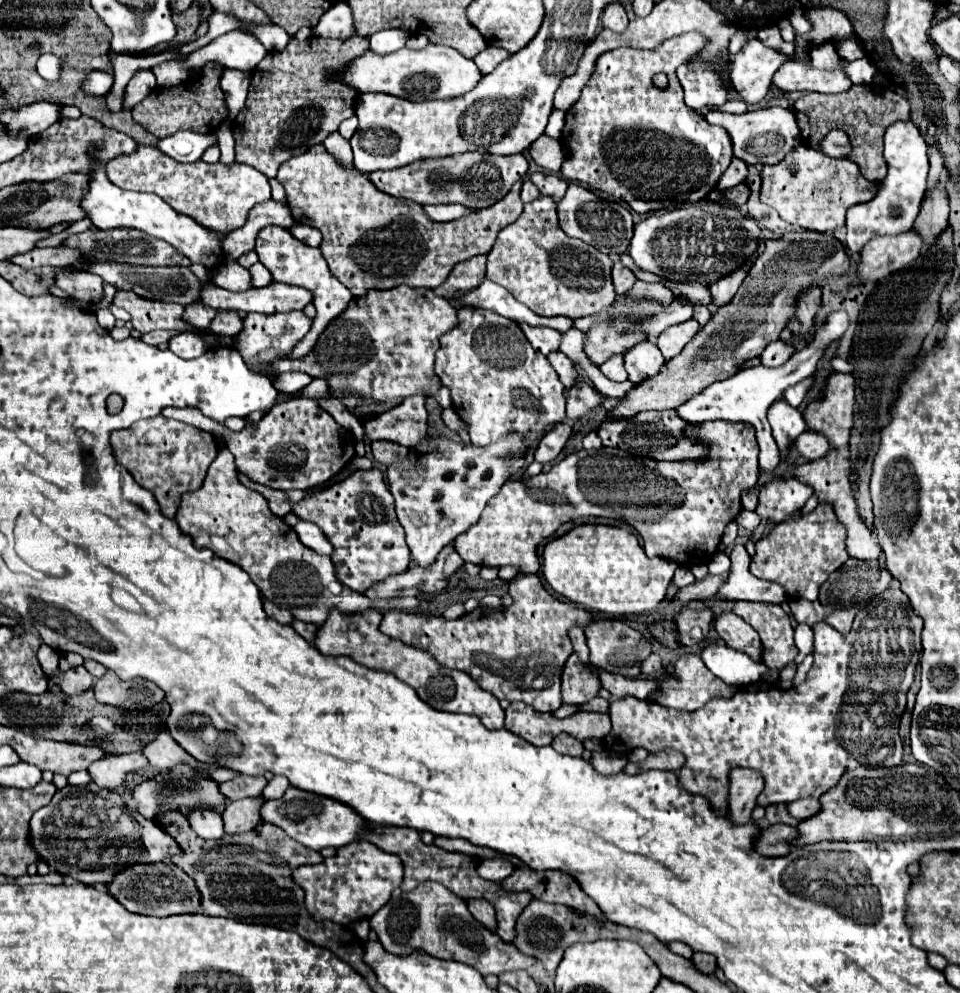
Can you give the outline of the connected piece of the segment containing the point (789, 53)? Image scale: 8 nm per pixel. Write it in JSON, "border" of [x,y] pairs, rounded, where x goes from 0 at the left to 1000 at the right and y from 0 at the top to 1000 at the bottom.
{"border":[[[810,26],[792,29],[790,38],[797,46],[817,54],[821,58],[826,57],[828,46],[825,42],[818,42],[815,39]]]}

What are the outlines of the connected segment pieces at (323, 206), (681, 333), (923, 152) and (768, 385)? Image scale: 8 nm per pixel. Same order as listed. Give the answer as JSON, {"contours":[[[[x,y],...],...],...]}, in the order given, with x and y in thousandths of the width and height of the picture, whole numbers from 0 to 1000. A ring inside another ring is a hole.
{"contours":[[[[335,145],[296,163],[288,179],[298,189],[298,201],[306,220],[313,220],[313,224],[321,228],[329,228],[335,234],[335,258],[340,260],[344,274],[369,298],[379,298],[385,290],[404,292],[417,286],[429,290],[456,290],[473,266],[496,256],[508,256],[519,234],[533,226],[544,213],[544,181],[540,181],[527,199],[515,207],[473,224],[452,224],[446,232],[431,222],[431,216],[440,213],[433,203],[392,191],[381,175],[350,165]]],[[[723,320],[710,324],[710,326],[704,326],[704,328],[698,328],[694,330],[688,338],[685,338],[685,350],[690,354],[690,359],[694,363],[702,361],[704,356],[708,356],[708,352],[725,338],[727,334],[727,324]]],[[[931,123],[925,127],[921,137],[921,159],[925,165],[925,175],[919,181],[917,195],[910,201],[892,205],[883,209],[881,220],[881,246],[888,256],[896,256],[900,246],[917,237],[931,237],[946,233],[951,229],[958,201],[965,191],[965,175],[967,175],[967,147],[958,137],[958,131],[950,123]]],[[[869,314],[863,320],[863,326],[858,330],[850,332],[844,348],[829,354],[819,367],[815,367],[810,371],[798,371],[794,367],[783,369],[783,371],[771,373],[763,381],[756,381],[754,385],[744,385],[742,389],[738,389],[738,393],[725,397],[725,401],[719,401],[715,407],[704,411],[706,419],[710,419],[715,425],[723,425],[723,427],[729,427],[735,423],[763,423],[763,425],[783,427],[788,431],[788,441],[792,447],[792,471],[796,471],[800,475],[806,473],[813,465],[813,453],[808,453],[808,443],[804,441],[804,433],[798,423],[798,415],[800,415],[802,407],[808,401],[813,401],[821,389],[829,389],[831,385],[842,381],[850,373],[850,365],[854,363],[858,350],[865,344],[873,342],[881,334],[881,330],[883,330],[883,318],[879,314]]]]}

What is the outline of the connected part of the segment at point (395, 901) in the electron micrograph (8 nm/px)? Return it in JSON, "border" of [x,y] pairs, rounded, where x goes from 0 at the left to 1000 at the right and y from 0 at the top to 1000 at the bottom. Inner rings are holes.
{"border":[[[440,888],[429,898],[419,898],[406,904],[385,924],[385,935],[394,941],[398,953],[408,961],[421,961],[440,955],[452,965],[488,971],[496,975],[502,983],[519,983],[529,977],[548,977],[556,971],[554,963],[540,959],[535,951],[521,947],[517,941],[496,928],[488,918],[485,908],[456,888]]]}

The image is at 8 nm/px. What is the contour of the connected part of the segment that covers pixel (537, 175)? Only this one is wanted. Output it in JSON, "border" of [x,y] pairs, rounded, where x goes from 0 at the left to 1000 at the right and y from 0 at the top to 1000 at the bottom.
{"border":[[[556,173],[550,175],[552,183],[563,191],[563,195],[573,197],[575,201],[583,201],[592,189],[592,181],[579,175],[565,175],[565,173]]]}

